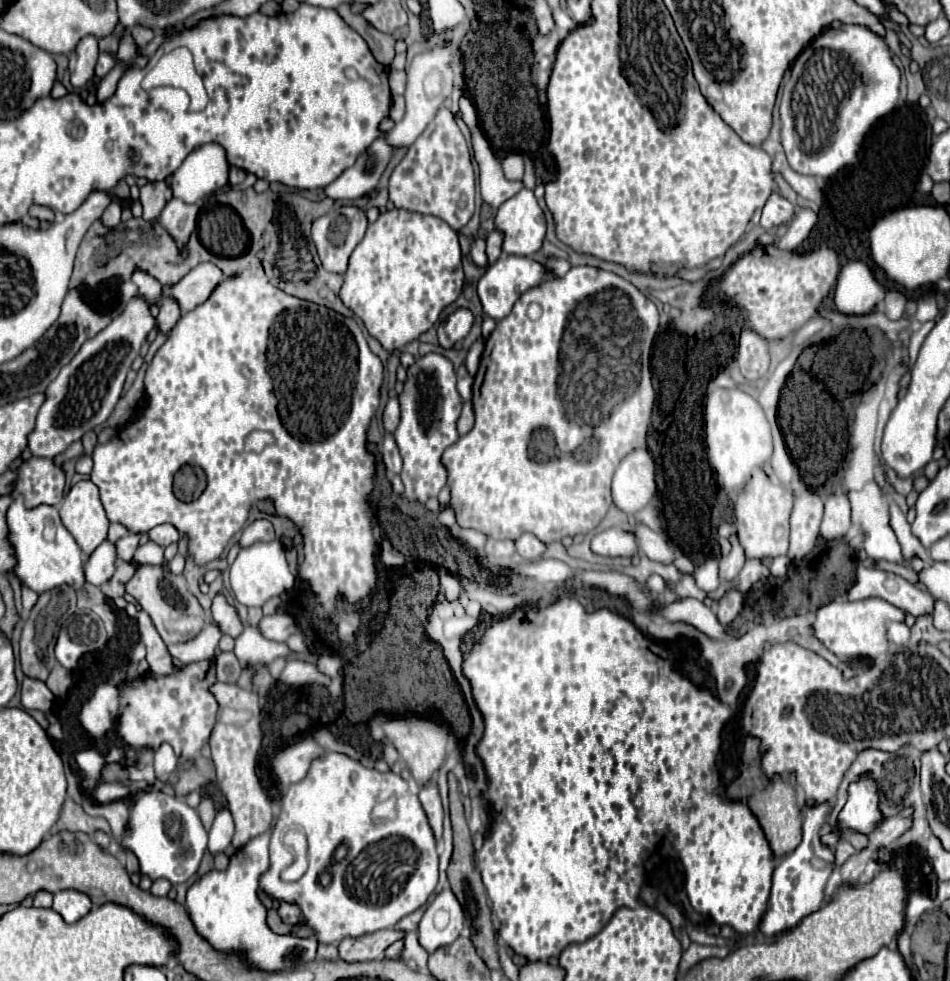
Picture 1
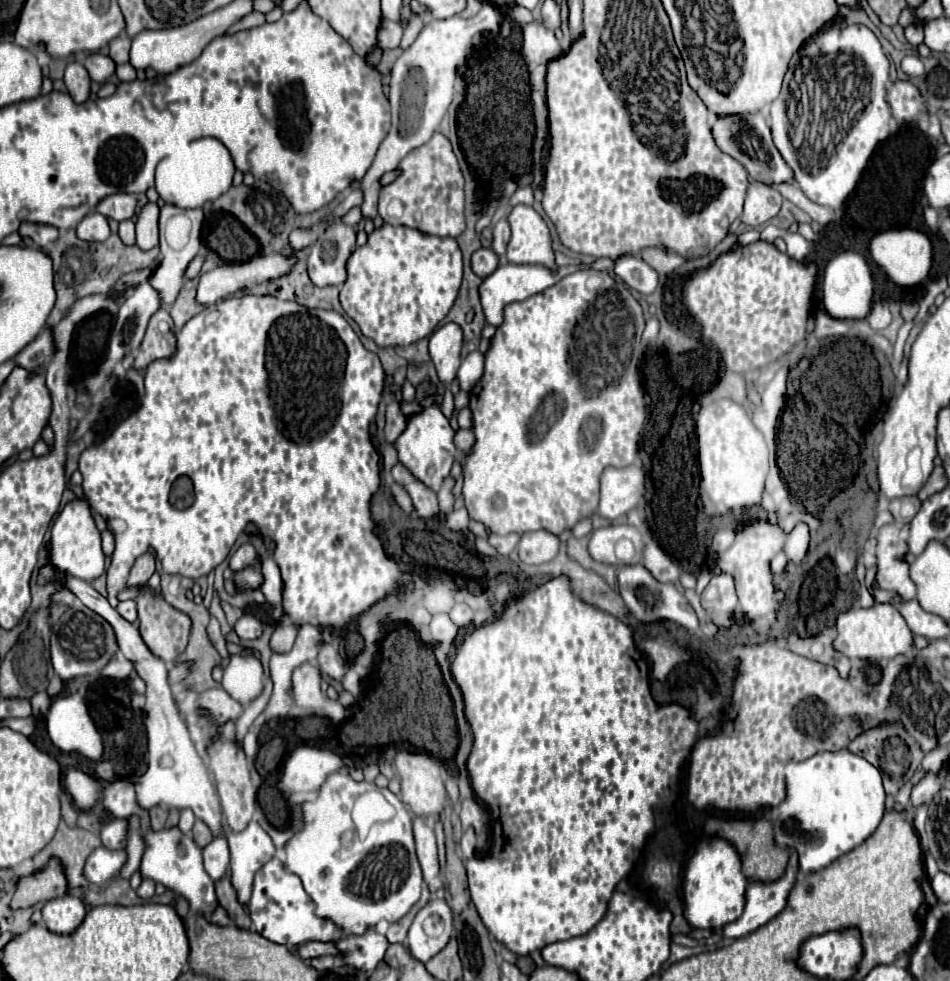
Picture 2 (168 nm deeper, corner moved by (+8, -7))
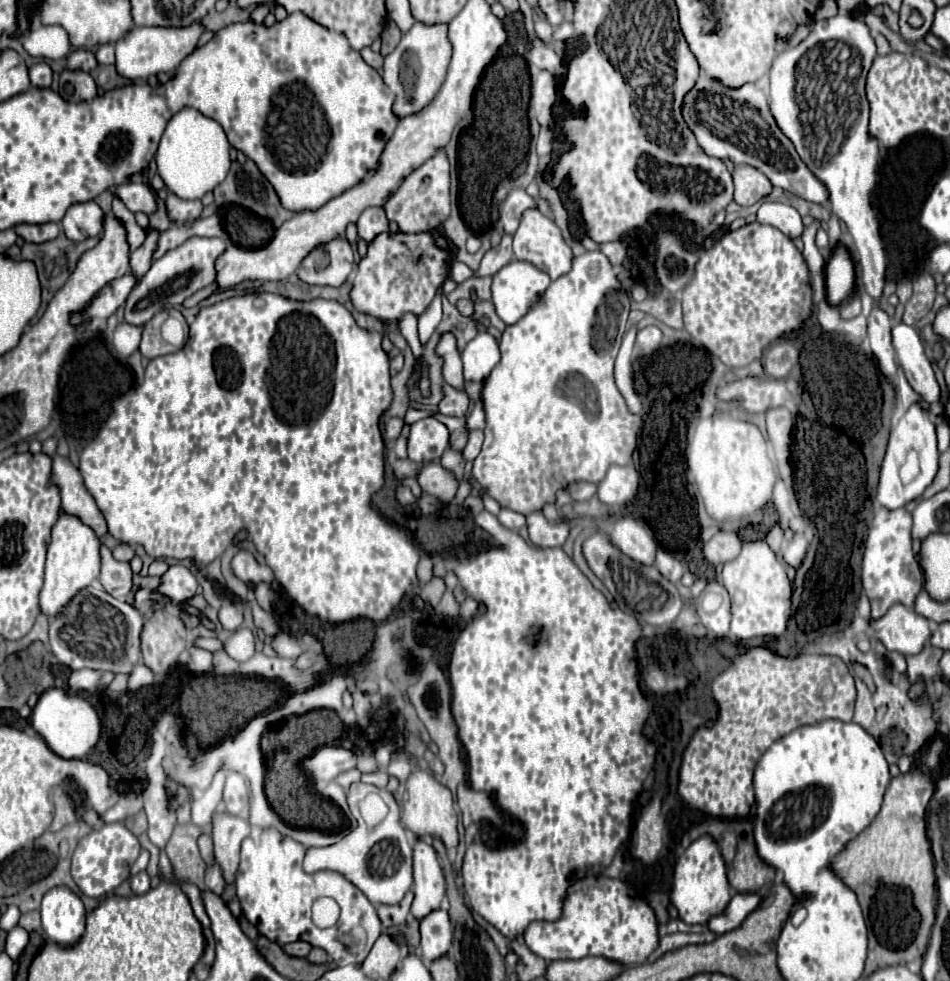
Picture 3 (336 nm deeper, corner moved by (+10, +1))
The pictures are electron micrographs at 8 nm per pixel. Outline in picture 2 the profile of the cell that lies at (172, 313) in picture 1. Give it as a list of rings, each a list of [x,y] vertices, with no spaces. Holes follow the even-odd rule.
[[[165,205],[161,207],[161,215],[159,215],[159,231],[161,231],[161,259],[153,271],[153,275],[149,277],[151,287],[159,293],[159,299],[163,305],[171,305],[175,303],[181,285],[185,281],[185,271],[187,265],[193,261],[193,257],[199,253],[201,249],[201,223],[203,223],[203,211],[201,209],[181,209],[175,205]],[[183,213],[191,219],[193,227],[191,227],[191,235],[189,235],[189,243],[181,249],[181,251],[173,251],[171,247],[165,245],[163,239],[163,229],[169,217]]]

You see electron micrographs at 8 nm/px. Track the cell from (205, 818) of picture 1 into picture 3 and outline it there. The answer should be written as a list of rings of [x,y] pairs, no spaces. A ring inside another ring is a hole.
[[[201,835],[199,837],[199,849],[201,849],[203,861],[211,867],[215,863],[215,857],[213,857],[213,841],[211,841],[209,835]]]

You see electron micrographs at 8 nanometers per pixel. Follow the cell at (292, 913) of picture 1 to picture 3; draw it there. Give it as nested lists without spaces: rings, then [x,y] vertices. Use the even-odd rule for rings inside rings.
[[[275,827],[263,829],[259,839],[253,839],[251,835],[245,837],[235,881],[243,915],[263,937],[277,945],[307,941],[313,947],[325,949],[335,965],[359,965],[373,947],[373,941],[381,935],[381,921],[375,905],[337,871],[305,873],[305,853],[305,845],[281,835]],[[319,897],[333,897],[341,907],[341,917],[331,929],[319,929],[311,921],[311,905]]]

